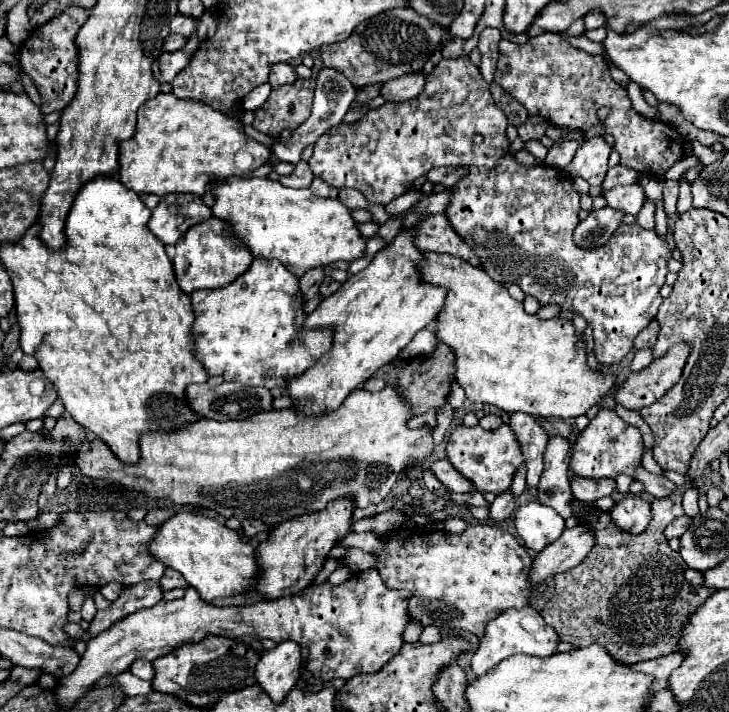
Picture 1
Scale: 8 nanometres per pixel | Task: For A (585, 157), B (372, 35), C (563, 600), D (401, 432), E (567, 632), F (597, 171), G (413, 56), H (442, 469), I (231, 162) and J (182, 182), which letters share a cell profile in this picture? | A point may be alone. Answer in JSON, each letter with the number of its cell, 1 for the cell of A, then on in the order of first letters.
{"A":1,"B":2,"C":3,"D":4,"E":3,"F":1,"G":2,"H":5,"I":6,"J":6}

